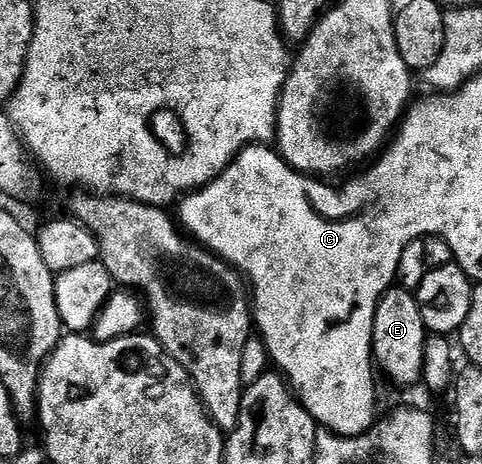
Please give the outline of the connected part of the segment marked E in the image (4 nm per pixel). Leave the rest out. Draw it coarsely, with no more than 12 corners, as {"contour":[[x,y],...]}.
{"contour":[[416,294],[379,301],[373,357],[397,383],[422,382],[427,332]]}

